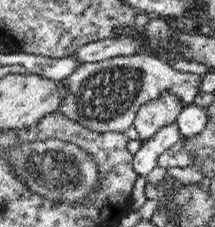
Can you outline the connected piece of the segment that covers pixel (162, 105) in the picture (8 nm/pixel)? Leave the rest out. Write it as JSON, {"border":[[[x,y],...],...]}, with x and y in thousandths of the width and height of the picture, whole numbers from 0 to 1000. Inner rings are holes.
{"border":[[[777,396],[730,436],[665,458],[633,489],[619,537],[651,595],[651,621],[698,617],[749,564],[809,542],[851,471],[828,419],[800,419]]]}

